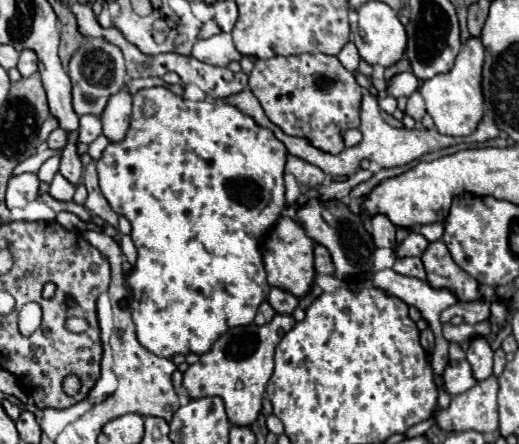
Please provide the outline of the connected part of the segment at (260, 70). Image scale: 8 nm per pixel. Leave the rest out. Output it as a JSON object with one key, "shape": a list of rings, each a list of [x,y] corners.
{"shape":[[[302,53],[292,57],[272,57],[272,59],[258,59],[252,73],[250,73],[250,91],[260,101],[268,119],[278,125],[286,135],[304,137],[312,147],[324,153],[342,153],[344,139],[342,133],[346,129],[356,129],[360,125],[360,101],[362,101],[362,87],[358,85],[352,71],[344,69],[336,57],[324,53]]]}

